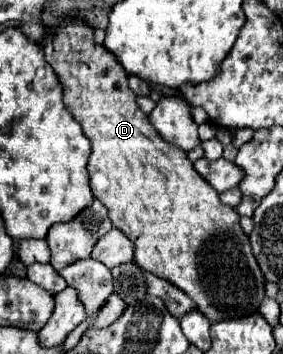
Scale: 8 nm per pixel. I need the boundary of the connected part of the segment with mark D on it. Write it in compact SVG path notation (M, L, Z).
M73 19L63 23L57 31L59 33L47 35L41 43L45 61L55 69L65 87L63 101L67 103L67 109L91 141L93 153L87 169L93 197L107 207L113 227L123 231L133 241L135 263L143 271L149 271L187 293L211 323L257 313L261 301L265 299L265 279L251 253L249 239L239 225L239 213L219 201L217 191L213 191L193 169L185 151L161 139L149 117L137 107L137 95L127 85L127 73L121 65L117 65L117 61L113 61L113 57L109 57L109 53L105 53L103 45L95 45L93 29L83 21Z

